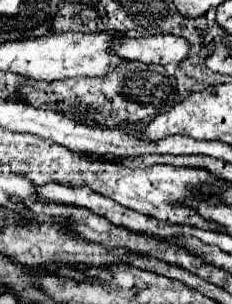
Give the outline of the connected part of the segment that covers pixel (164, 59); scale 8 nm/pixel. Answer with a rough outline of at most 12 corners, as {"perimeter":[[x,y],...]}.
{"perimeter":[[172,34],[124,38],[114,52],[144,64],[180,64],[190,42]]}

